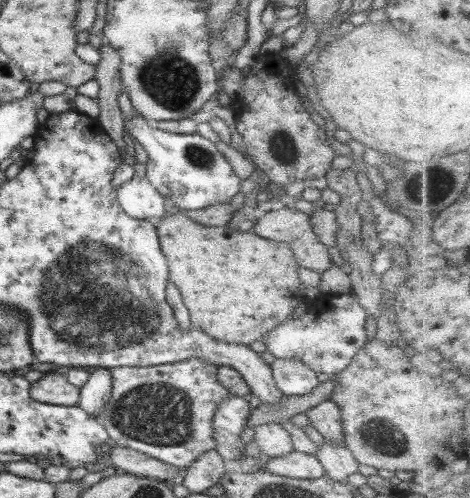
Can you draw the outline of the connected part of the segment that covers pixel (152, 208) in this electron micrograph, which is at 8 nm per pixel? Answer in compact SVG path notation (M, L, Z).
M133 177L115 190L122 211L136 220L157 221L165 216L163 196L144 177Z

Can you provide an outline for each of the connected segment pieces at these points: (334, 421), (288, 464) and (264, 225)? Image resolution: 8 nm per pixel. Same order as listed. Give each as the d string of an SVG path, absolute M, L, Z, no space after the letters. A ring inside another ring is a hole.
M326 400L306 412L310 424L329 442L345 446L341 412L337 404Z
M292 451L286 456L272 458L261 469L278 476L288 476L300 480L317 479L325 475L324 467L314 454Z
M274 208L267 212L266 216L256 220L253 232L264 239L290 245L300 267L322 274L326 270L328 271L334 265L334 262L326 246L314 234L309 216L310 214L300 213L296 209Z

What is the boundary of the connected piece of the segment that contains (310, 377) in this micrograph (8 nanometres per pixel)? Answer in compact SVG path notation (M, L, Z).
M276 359L272 364L276 386L285 396L304 396L319 385L318 373L298 359Z

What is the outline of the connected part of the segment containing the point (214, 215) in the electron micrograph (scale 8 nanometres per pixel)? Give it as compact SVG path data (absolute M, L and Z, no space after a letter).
M238 193L236 196L232 196L228 202L208 206L202 210L186 210L184 214L190 220L194 220L194 223L209 227L222 227L230 223L236 212L242 209L242 205L244 205L244 193Z

